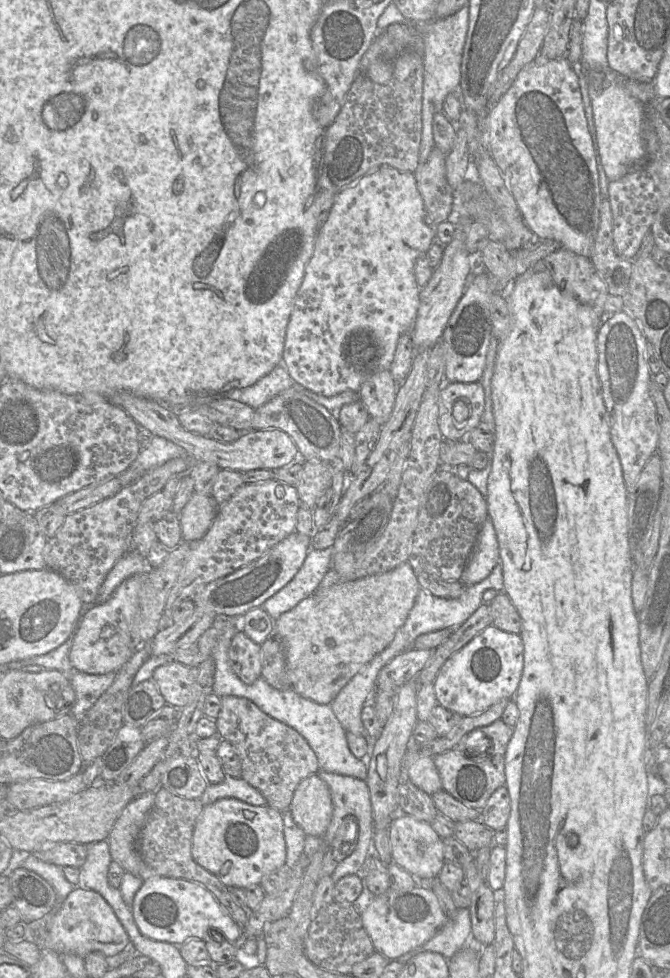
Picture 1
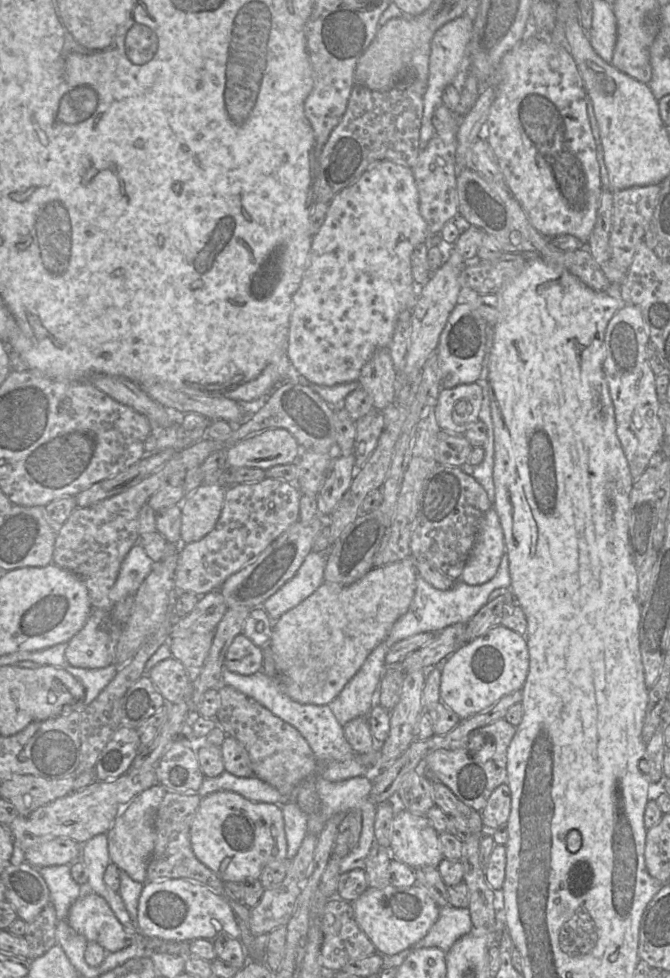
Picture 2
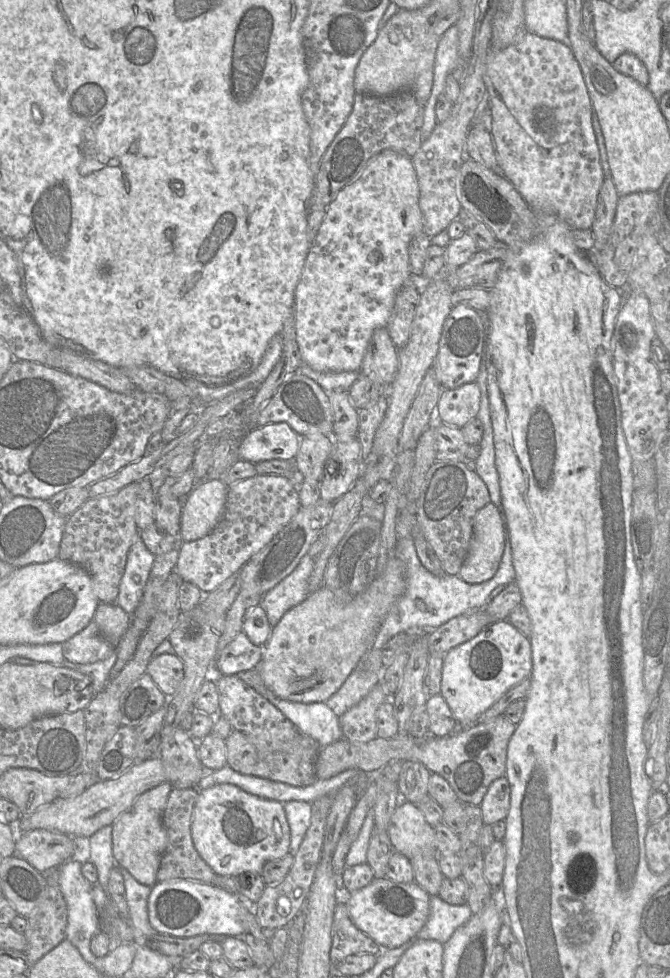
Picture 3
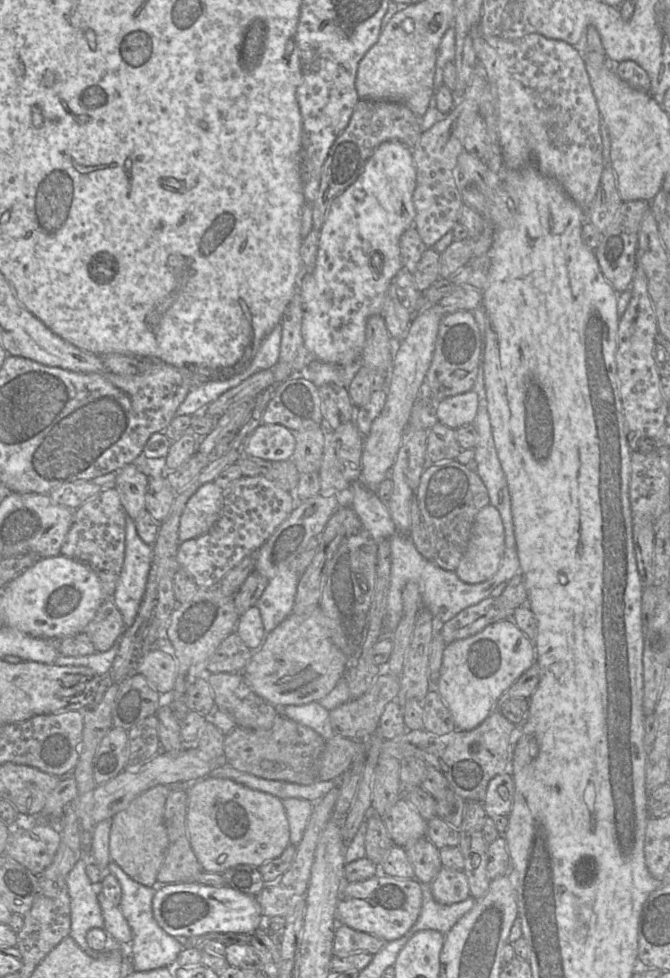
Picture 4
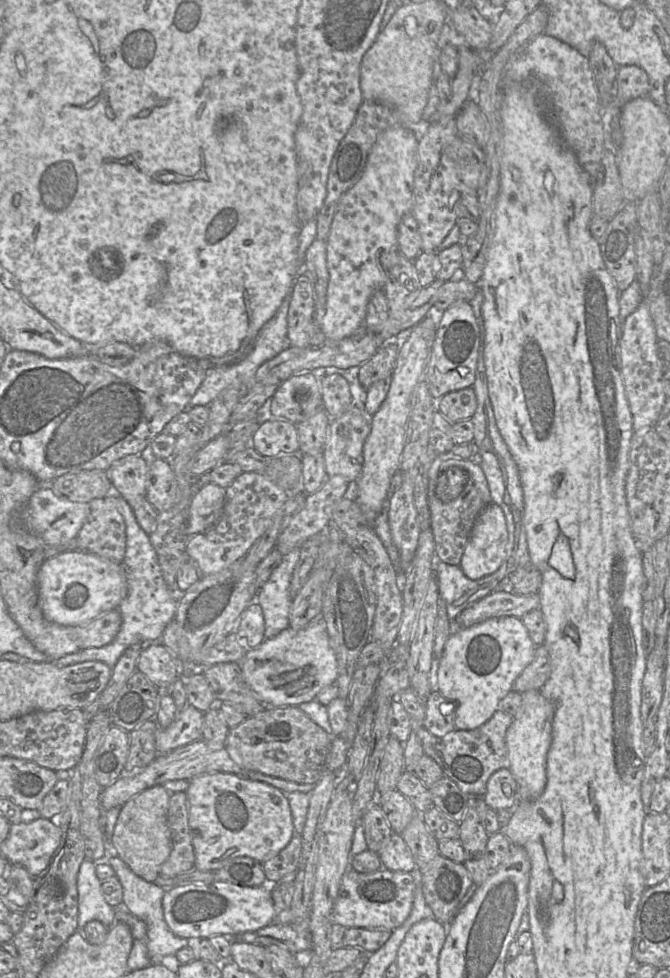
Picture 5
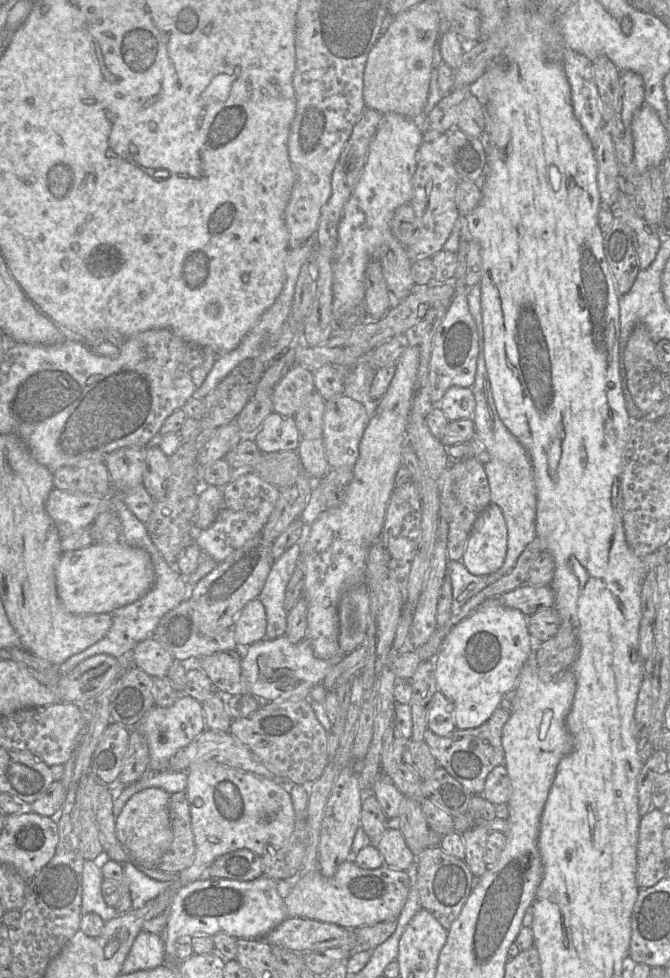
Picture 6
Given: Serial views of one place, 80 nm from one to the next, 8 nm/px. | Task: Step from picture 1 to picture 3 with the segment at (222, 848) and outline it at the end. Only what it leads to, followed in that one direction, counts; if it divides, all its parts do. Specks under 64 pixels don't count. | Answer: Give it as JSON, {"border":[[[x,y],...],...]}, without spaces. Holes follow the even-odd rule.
{"border":[[[217,784],[198,792],[191,822],[195,849],[216,875],[237,876],[243,872],[261,874],[264,864],[289,853],[290,827],[282,803],[249,794],[233,784]]]}

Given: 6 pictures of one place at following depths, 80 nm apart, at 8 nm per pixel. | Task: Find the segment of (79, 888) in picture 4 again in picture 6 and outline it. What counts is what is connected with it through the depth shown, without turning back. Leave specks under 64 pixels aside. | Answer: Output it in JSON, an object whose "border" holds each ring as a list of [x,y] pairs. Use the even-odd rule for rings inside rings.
{"border":[[[102,852],[93,861],[85,861],[82,872],[82,915],[86,913],[96,913],[105,922],[119,915],[115,907],[105,903],[101,885],[104,880],[101,874],[101,866],[107,861],[106,853]]]}

